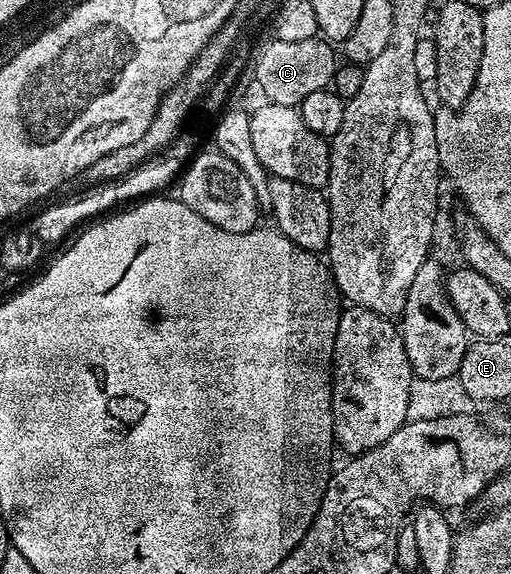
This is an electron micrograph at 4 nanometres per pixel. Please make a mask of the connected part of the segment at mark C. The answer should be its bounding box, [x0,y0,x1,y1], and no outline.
[251,38,339,106]

